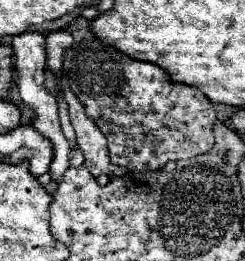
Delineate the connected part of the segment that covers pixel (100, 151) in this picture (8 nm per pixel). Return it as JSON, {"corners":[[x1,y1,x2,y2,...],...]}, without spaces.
{"corners":[[63,75,61,77,61,87,63,87,63,95,65,95,65,101,69,105,69,117,71,117,71,125,77,133,77,143,79,143,79,149,83,151,85,155,85,167,97,177,101,173,105,175,121,175,121,173,128,173,128,170,113,165,111,159,109,159,109,151,107,151,107,139,105,135,99,131,99,127,95,125,93,119,89,119,85,115,85,107,83,103,79,101,77,95,73,95,71,87,69,87,69,81,67,77]]}

